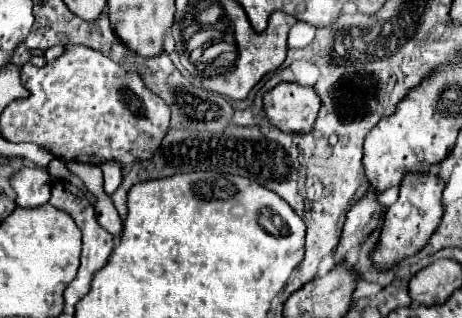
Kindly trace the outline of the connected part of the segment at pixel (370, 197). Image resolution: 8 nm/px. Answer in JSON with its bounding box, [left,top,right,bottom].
[334,190,382,264]

